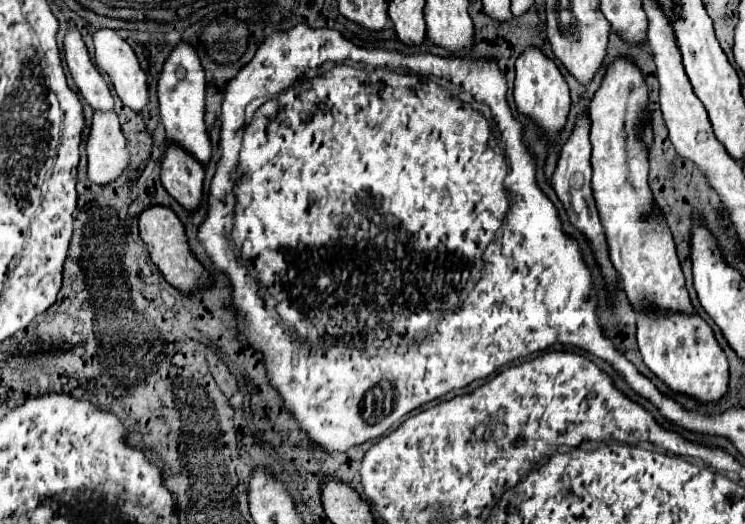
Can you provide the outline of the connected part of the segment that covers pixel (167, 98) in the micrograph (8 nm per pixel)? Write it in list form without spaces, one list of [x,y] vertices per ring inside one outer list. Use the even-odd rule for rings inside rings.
[[[179,43],[171,51],[159,77],[157,95],[159,95],[159,115],[167,131],[167,141],[179,145],[183,151],[193,155],[203,167],[207,167],[211,161],[213,147],[205,125],[205,71],[199,63],[197,51],[191,45]]]

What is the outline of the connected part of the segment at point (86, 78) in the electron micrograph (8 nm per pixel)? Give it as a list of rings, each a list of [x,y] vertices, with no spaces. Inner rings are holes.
[[[69,27],[65,37],[65,61],[69,67],[69,73],[79,89],[79,93],[85,97],[85,101],[95,111],[111,111],[113,109],[113,97],[109,93],[109,87],[97,67],[93,65],[89,51],[81,39],[81,33],[75,27]]]

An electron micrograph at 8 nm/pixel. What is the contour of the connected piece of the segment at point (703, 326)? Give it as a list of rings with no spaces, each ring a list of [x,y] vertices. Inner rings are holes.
[[[637,311],[637,341],[643,363],[657,375],[673,393],[693,397],[697,403],[715,403],[727,395],[729,363],[719,347],[711,327],[695,315],[655,315]]]

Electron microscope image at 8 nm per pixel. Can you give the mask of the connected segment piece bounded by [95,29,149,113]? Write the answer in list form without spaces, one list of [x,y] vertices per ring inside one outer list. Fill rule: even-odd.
[[[101,29],[95,33],[95,63],[111,77],[115,91],[119,95],[119,99],[123,101],[123,105],[127,105],[129,109],[133,109],[135,113],[141,113],[143,107],[149,103],[149,83],[147,83],[147,75],[141,69],[133,49],[127,45],[127,41],[123,41],[117,31],[113,29]]]

